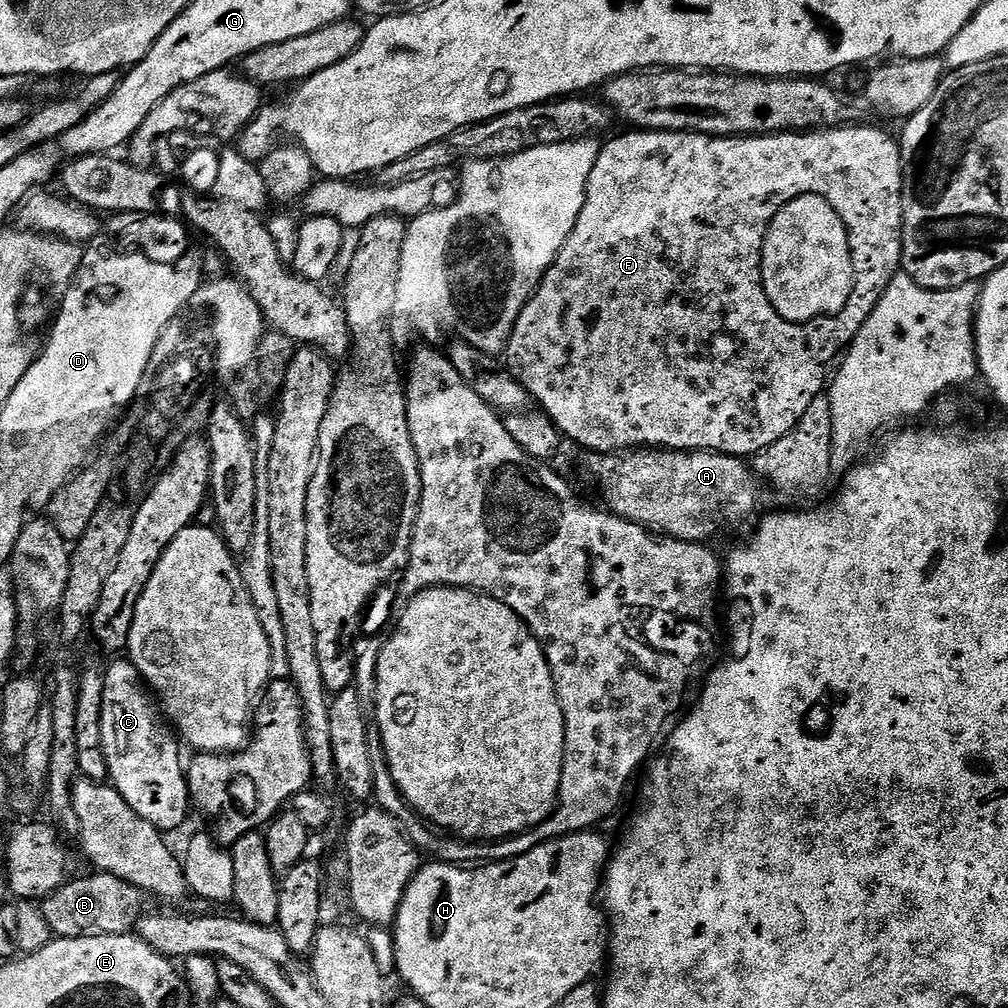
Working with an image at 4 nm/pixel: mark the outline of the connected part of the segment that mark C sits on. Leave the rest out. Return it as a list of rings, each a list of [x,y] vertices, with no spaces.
[[[131,659],[113,660],[116,661],[104,672],[104,698],[102,700],[102,746],[106,750],[108,759],[110,783],[112,787],[118,789],[130,808],[146,822],[153,824],[155,828],[161,830],[180,828],[188,816],[188,804],[190,805],[186,764],[185,761],[180,761],[181,741],[171,727],[168,729],[160,725],[161,713],[154,703],[153,693],[144,677],[140,675],[140,671],[132,664]]]

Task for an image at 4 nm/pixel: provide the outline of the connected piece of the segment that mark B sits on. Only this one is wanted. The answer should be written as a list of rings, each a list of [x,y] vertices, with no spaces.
[[[99,870],[81,880],[69,879],[61,888],[43,901],[46,922],[50,922],[53,937],[94,938],[95,936],[126,936],[135,929],[136,921],[145,911],[145,893],[130,882],[109,872]]]

